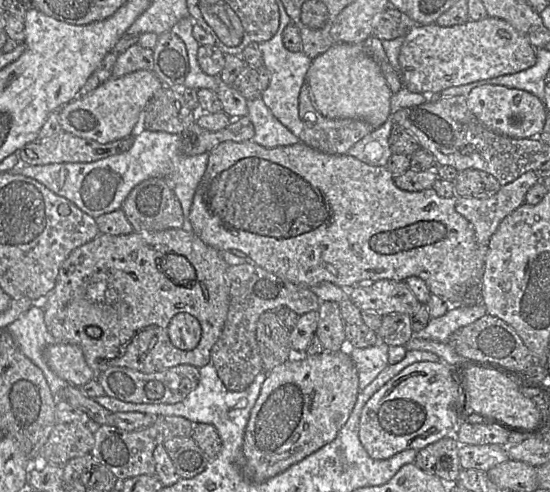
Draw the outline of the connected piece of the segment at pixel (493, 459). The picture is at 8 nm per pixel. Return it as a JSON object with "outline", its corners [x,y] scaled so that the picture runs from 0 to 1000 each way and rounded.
{"outline":[[[835,904],[833,925],[840,953],[864,953],[880,959],[929,935],[920,909],[907,904]]]}

